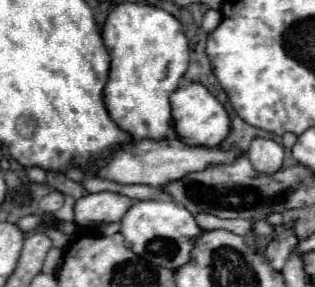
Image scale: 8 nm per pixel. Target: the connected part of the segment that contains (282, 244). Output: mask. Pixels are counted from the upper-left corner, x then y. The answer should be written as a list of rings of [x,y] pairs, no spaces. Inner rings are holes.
[[[289,227],[283,229],[283,235],[279,235],[277,239],[271,241],[271,247],[267,249],[267,255],[271,255],[271,267],[275,271],[281,271],[287,255],[297,247],[297,243],[299,243],[299,239],[293,233],[293,229],[289,229]]]

